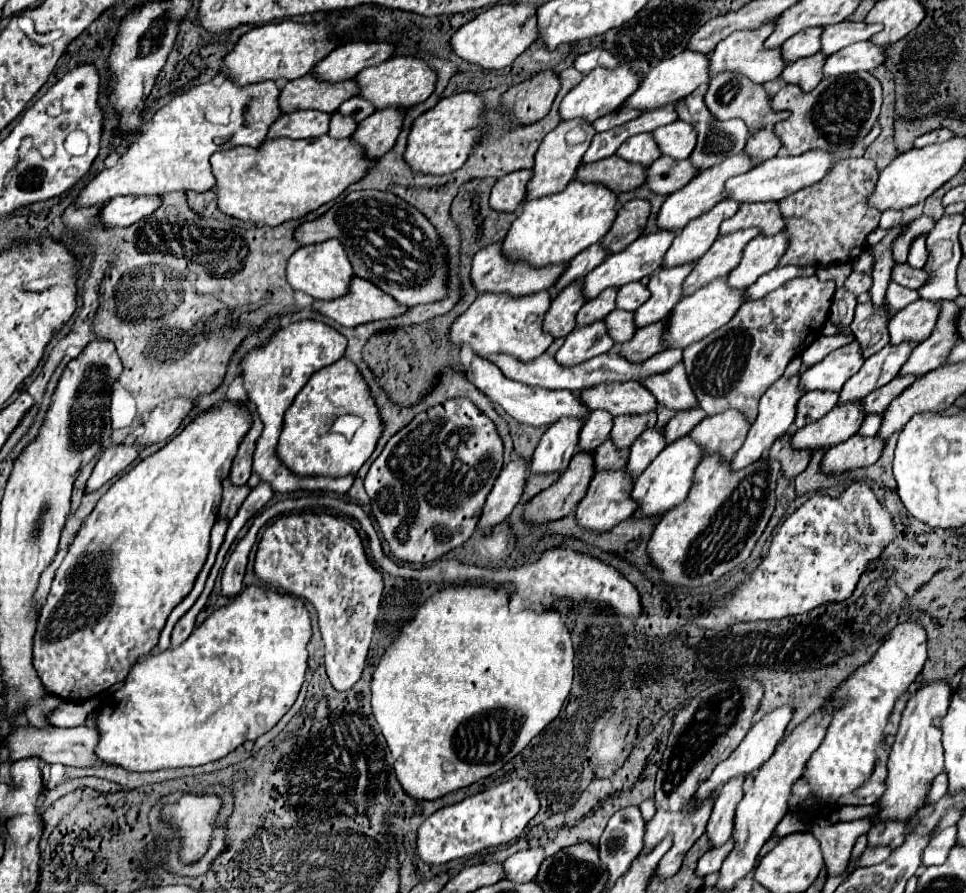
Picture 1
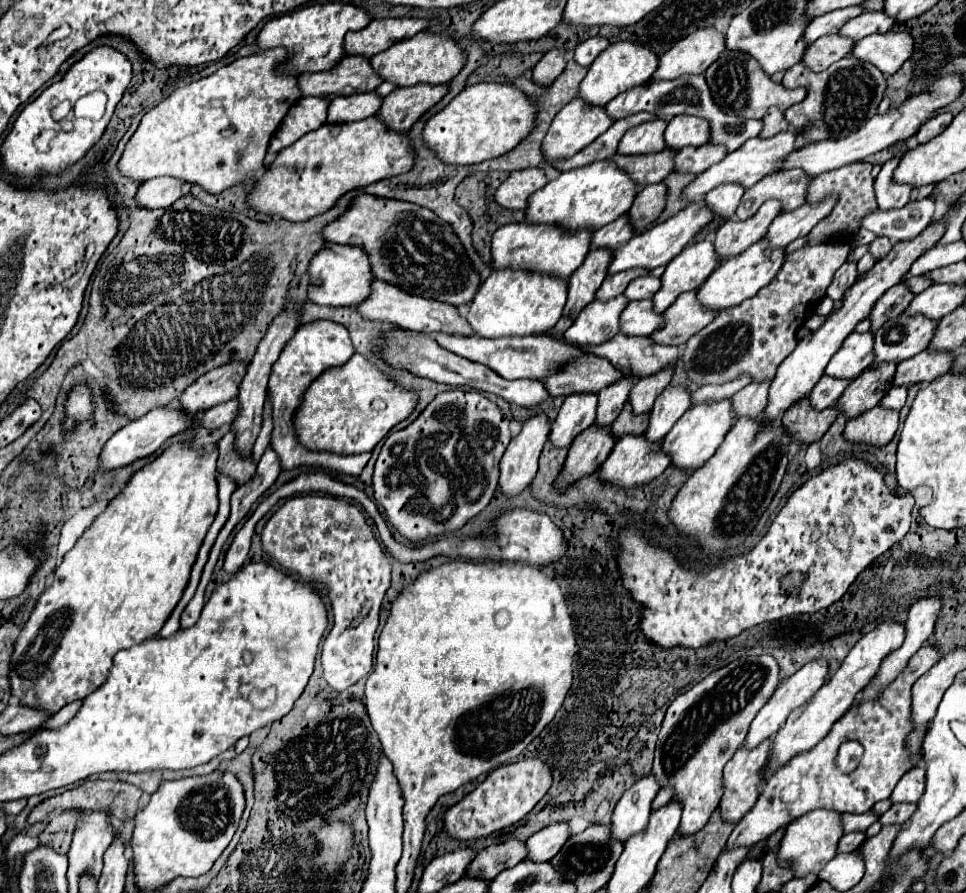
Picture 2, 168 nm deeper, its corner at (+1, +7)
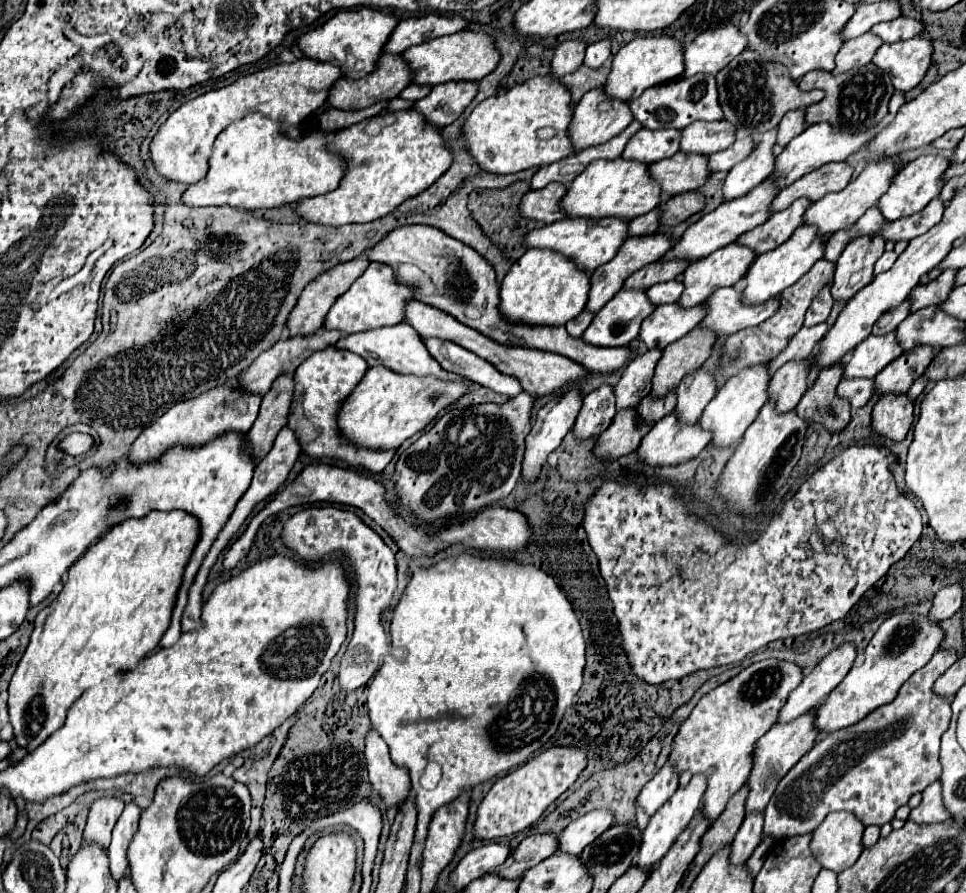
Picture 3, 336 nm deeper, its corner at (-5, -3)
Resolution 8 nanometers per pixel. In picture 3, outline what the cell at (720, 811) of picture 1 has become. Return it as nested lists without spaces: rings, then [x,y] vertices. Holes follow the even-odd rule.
[[[807,711],[799,719],[791,723],[775,723],[757,743],[753,753],[753,769],[749,775],[749,797],[747,797],[747,813],[763,811],[777,787],[777,783],[787,775],[787,771],[815,745],[815,711]]]

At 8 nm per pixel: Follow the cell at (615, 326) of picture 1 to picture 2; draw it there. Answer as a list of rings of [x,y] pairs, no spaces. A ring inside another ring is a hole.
[[[629,301],[619,317],[621,333],[625,335],[651,335],[657,327],[661,327],[661,315],[653,311],[651,301]]]

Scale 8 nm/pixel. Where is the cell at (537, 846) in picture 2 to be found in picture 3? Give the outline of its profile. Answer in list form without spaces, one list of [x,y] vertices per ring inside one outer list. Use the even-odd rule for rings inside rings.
[[[595,809],[585,813],[577,821],[569,823],[569,827],[559,835],[559,851],[571,851],[571,855],[579,855],[613,823],[615,823],[615,817],[607,809]]]

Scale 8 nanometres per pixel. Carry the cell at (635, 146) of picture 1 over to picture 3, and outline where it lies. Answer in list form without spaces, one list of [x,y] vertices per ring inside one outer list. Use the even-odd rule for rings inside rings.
[[[639,129],[627,143],[623,159],[635,159],[641,163],[657,163],[679,151],[681,131],[679,129]]]

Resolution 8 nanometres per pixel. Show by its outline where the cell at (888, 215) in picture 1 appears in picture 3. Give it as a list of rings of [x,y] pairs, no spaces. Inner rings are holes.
[[[925,155],[907,163],[895,177],[891,189],[879,199],[879,209],[887,221],[897,221],[901,217],[921,211],[931,199],[939,197],[943,187],[943,171],[949,167],[949,157],[943,155]]]

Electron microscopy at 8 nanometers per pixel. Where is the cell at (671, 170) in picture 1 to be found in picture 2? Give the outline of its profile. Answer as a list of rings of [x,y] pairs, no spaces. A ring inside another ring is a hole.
[[[705,143],[701,147],[685,147],[679,149],[675,153],[675,173],[703,173],[705,169],[709,169],[711,165],[715,165],[717,161],[721,161],[721,157],[727,155],[727,149],[723,145],[711,145]]]

